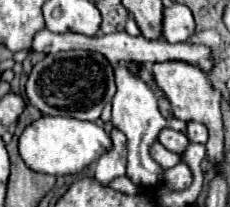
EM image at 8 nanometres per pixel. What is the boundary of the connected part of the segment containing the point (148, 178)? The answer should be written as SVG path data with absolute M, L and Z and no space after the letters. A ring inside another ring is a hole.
M124 64L116 68L114 76L118 90L112 100L112 126L124 132L128 138L128 178L138 186L156 188L162 182L164 170L150 156L150 148L158 140L160 130L168 126L168 120L160 114L158 98L150 90L150 86L146 86L146 82L142 82L140 78L134 78L134 74L130 74L130 70L126 70Z

